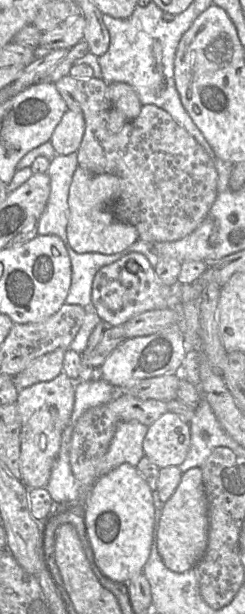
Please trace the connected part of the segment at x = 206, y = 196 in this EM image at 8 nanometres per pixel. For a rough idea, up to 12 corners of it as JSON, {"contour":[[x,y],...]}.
{"contour":[[108,84],[55,86],[81,113],[79,167],[113,174],[115,217],[179,240],[216,198],[216,168],[166,111],[108,129]]}

